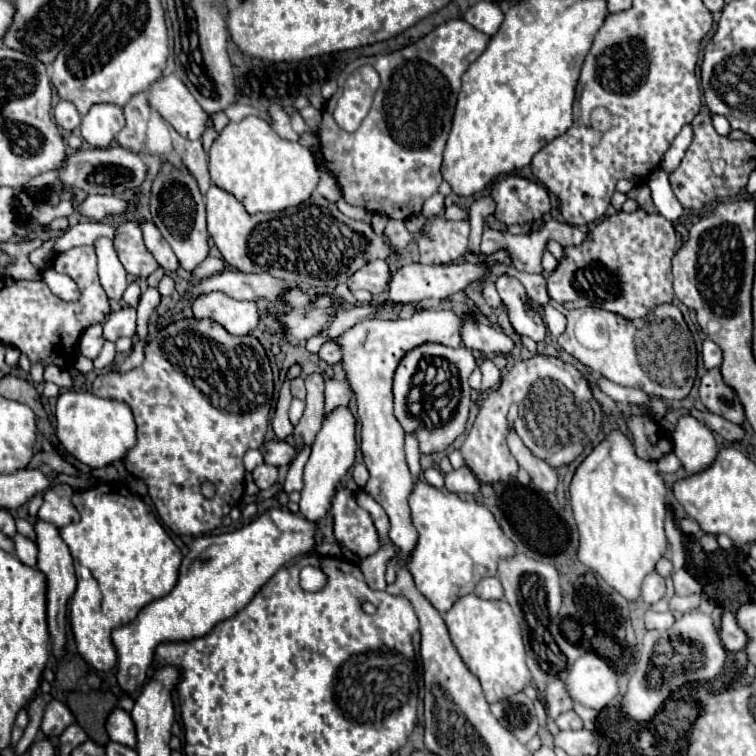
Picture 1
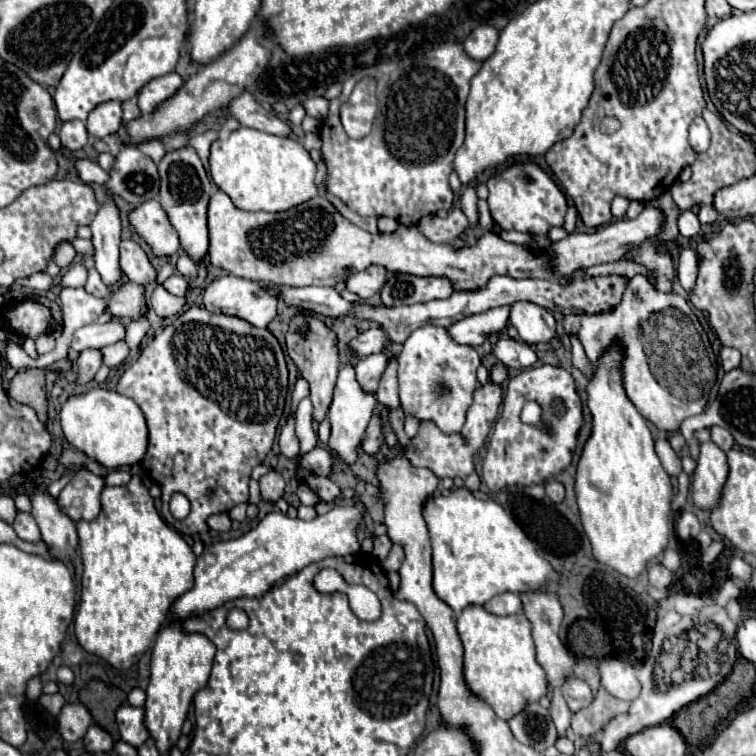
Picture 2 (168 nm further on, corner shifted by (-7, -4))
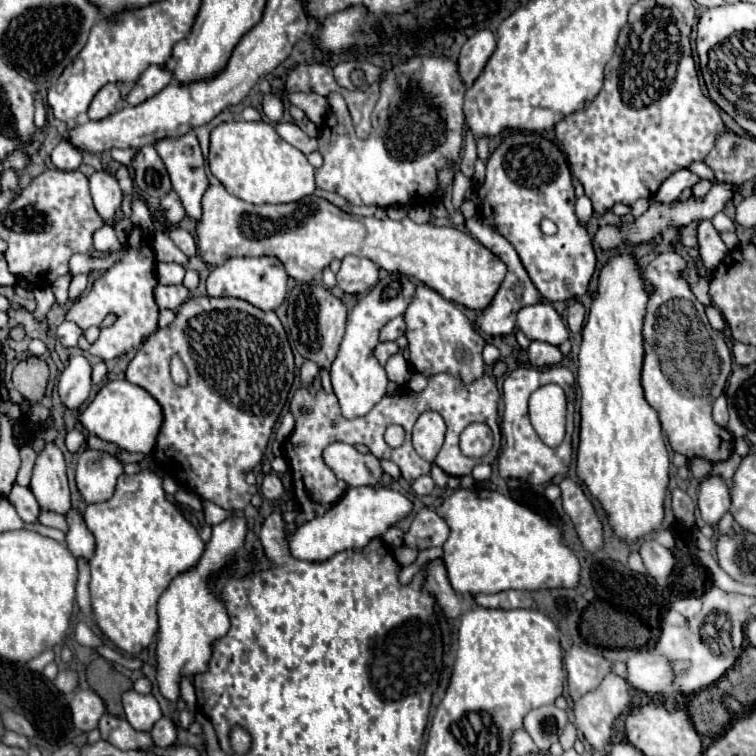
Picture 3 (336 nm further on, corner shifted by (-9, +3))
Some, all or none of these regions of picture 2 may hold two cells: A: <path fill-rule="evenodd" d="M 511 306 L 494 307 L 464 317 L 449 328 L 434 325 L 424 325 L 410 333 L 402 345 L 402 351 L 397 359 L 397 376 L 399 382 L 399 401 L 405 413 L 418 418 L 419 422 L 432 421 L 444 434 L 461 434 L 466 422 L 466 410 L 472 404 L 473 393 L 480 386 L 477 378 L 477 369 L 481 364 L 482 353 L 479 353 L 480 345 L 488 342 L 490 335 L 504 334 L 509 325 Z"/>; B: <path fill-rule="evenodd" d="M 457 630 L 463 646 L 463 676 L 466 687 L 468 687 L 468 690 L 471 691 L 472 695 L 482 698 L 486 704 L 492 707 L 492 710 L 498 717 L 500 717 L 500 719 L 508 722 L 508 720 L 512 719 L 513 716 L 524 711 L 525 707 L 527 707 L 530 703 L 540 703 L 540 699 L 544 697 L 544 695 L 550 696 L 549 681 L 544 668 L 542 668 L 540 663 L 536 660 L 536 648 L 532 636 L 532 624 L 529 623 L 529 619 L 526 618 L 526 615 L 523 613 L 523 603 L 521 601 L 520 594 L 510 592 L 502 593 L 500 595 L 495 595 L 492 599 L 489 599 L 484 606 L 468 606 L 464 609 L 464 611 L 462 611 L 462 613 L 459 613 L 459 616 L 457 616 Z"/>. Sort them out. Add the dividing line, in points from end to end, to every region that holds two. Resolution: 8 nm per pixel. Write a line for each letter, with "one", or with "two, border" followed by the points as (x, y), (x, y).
A: two, border (448, 328), (448, 333), (454, 340), (462, 344), (470, 344), (478, 349)
B: two, border (482, 606), (498, 615), (522, 612)

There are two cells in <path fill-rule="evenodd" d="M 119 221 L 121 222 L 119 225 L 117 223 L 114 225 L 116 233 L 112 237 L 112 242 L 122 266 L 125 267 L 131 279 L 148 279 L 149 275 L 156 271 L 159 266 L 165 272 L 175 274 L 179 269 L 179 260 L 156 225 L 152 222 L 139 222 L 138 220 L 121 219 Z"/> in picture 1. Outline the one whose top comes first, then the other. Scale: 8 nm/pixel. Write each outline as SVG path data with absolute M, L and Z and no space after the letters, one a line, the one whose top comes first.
M124 219L119 221L121 222L119 225L117 223L114 225L116 233L114 233L114 237L112 237L112 242L115 251L121 260L122 266L125 267L128 276L131 279L148 279L149 275L159 267L159 263L153 258L153 255L150 254L149 250L146 250L140 222L138 220Z
M142 221L140 225L146 250L149 250L165 272L175 274L179 269L179 260L167 240L161 235L161 231L152 222Z

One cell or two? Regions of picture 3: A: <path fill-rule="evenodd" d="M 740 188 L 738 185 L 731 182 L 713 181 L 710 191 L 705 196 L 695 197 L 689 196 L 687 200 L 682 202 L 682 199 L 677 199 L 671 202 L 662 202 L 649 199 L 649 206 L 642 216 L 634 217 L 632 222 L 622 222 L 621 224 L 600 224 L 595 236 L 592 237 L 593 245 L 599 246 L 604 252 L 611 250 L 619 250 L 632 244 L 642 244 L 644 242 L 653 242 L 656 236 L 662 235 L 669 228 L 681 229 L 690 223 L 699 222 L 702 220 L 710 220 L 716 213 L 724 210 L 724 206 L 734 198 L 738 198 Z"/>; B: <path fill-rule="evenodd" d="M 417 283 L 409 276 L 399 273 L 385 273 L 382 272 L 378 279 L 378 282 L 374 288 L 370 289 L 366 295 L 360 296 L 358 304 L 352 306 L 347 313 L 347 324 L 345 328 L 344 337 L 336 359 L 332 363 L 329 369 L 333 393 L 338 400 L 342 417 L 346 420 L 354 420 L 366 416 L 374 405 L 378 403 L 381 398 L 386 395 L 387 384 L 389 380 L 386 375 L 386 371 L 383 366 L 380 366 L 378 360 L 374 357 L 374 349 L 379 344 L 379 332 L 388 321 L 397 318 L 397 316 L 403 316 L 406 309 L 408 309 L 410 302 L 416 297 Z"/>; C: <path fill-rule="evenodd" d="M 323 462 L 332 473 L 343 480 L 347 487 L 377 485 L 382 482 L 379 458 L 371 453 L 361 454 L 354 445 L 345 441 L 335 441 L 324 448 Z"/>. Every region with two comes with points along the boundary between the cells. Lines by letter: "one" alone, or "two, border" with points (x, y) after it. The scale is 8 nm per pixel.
A: one
B: one
C: one

